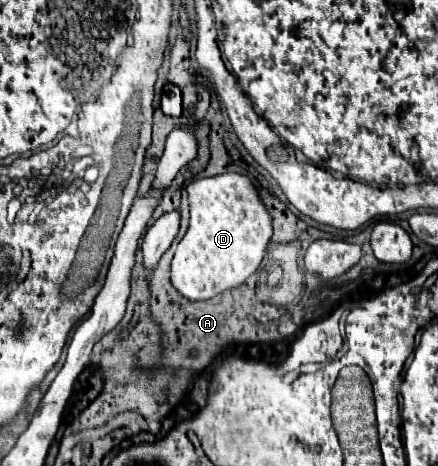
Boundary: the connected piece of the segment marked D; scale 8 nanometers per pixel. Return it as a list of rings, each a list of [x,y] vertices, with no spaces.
[[[225,172],[195,180],[187,186],[187,194],[189,228],[171,262],[171,284],[189,300],[207,300],[243,284],[259,268],[271,238],[271,216],[243,174]]]

